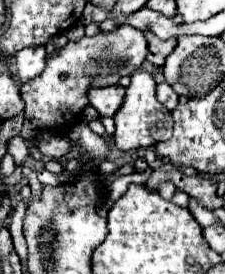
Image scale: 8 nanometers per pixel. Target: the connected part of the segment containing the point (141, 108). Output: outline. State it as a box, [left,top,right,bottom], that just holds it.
[115,69,173,151]

